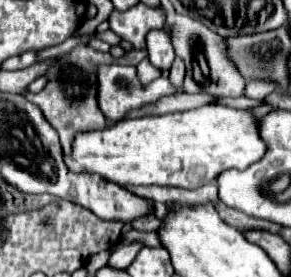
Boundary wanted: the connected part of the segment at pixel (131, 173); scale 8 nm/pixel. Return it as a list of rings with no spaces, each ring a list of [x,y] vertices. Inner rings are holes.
[[[201,106],[187,112],[163,114],[163,116],[143,116],[133,120],[121,120],[103,130],[77,132],[73,138],[71,154],[63,154],[63,160],[71,172],[101,174],[109,182],[121,186],[181,186],[199,188],[203,184],[215,182],[215,176],[227,168],[247,168],[257,162],[265,152],[263,140],[257,134],[257,120],[245,110],[233,110],[225,106]]]

